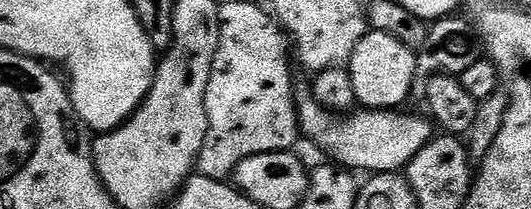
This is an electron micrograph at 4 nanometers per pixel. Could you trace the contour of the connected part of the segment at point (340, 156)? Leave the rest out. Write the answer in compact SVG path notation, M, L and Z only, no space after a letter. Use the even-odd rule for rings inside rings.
M307 91L298 94L297 108L299 128L304 138L312 140L334 164L352 171L364 169L367 175L406 170L413 155L417 155L417 151L421 151L433 136L432 122L426 116L403 113L407 111L360 108L346 115L336 115L321 107Z

